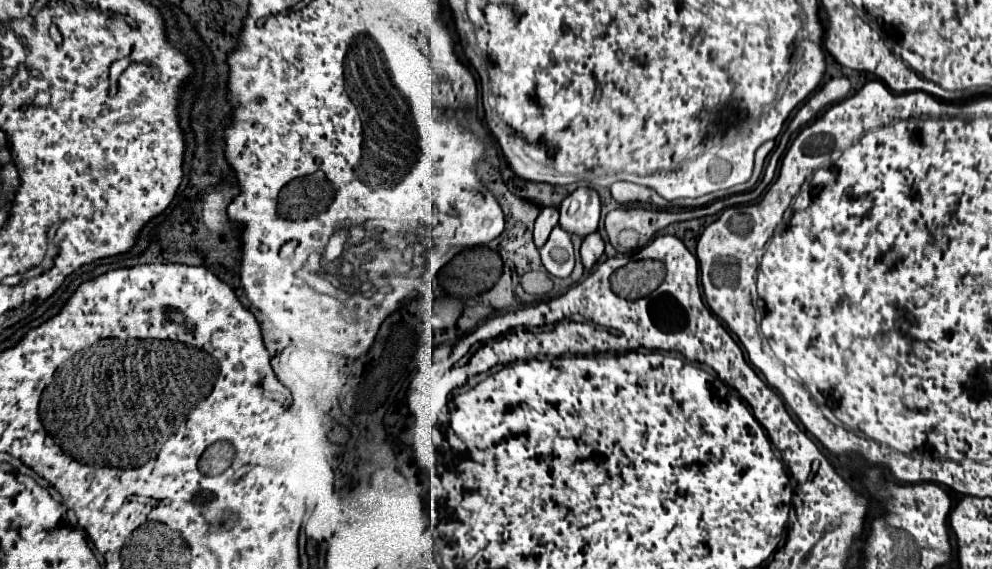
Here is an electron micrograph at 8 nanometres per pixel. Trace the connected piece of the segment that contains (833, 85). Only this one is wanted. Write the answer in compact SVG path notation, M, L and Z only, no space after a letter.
M835 77L831 81L827 81L819 91L815 91L795 113L795 117L789 121L787 125L787 135L793 135L799 127L807 125L809 121L813 121L825 107L843 101L849 93L849 79L847 77Z

